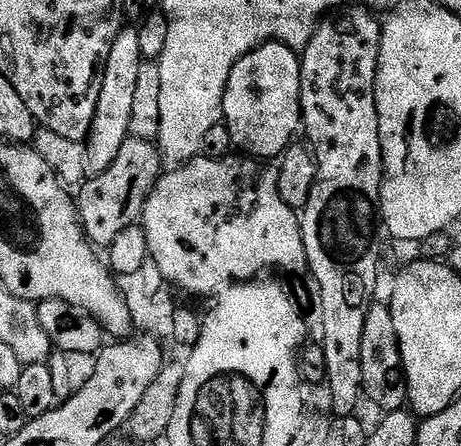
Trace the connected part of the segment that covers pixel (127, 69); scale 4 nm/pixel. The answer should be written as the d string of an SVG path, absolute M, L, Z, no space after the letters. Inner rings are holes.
M132 26L123 27L108 54L104 83L101 85L100 98L96 106L96 116L93 117L92 128L84 143L87 177L91 178L106 172L130 136L133 99L136 97L136 83L143 61L137 29Z

